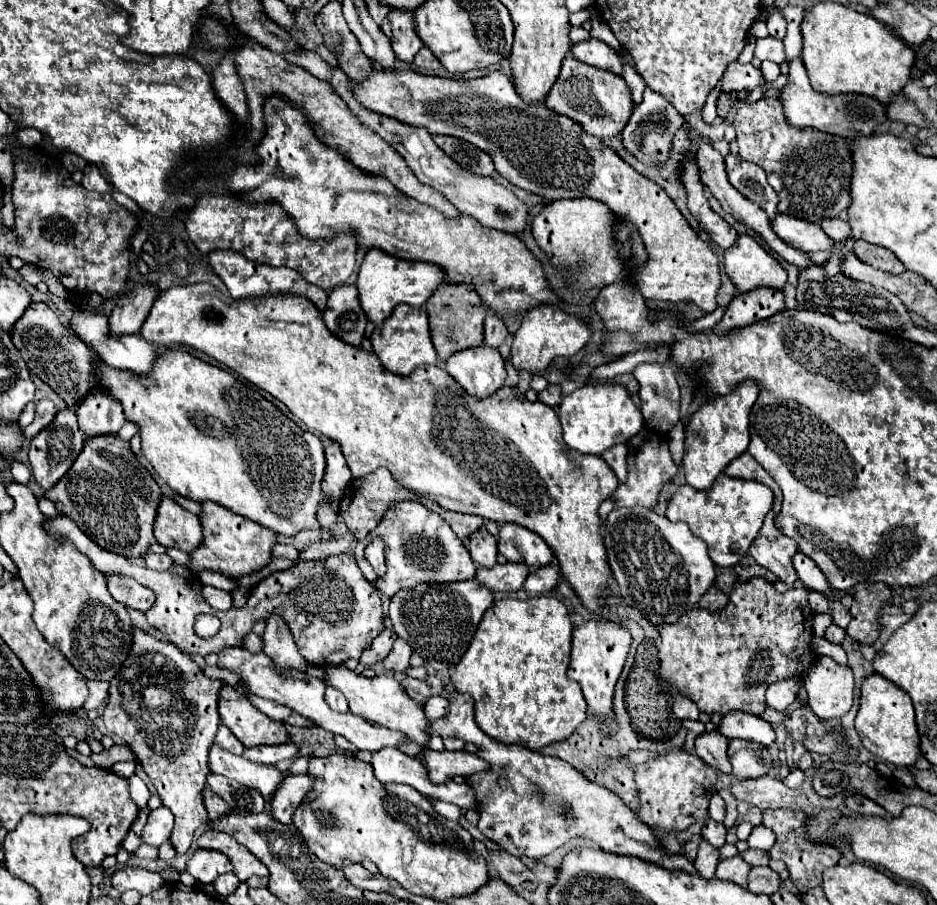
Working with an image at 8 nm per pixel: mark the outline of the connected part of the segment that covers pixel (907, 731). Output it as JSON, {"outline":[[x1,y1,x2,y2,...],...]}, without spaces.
{"outline":[[871,674,865,678,861,688,861,706,855,718,855,730,861,736,863,746,879,756,883,762,895,764,899,768,909,768,921,756,921,740,915,724,915,712,911,698,893,682,887,682,879,674]]}

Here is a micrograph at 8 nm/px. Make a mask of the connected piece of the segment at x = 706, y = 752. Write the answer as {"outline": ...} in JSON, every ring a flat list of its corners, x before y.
{"outline":[[703,732,695,738,695,752,699,758,703,758,711,768,717,768,721,772,731,772,731,764,727,760,727,744,729,740,715,732]]}

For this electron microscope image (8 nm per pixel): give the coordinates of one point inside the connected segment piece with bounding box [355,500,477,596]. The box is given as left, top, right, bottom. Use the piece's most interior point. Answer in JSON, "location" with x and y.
{"location":[435,554]}

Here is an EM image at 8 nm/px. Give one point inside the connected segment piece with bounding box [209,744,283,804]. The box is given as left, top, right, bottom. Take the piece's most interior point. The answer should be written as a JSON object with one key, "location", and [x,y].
{"location":[266,779]}

